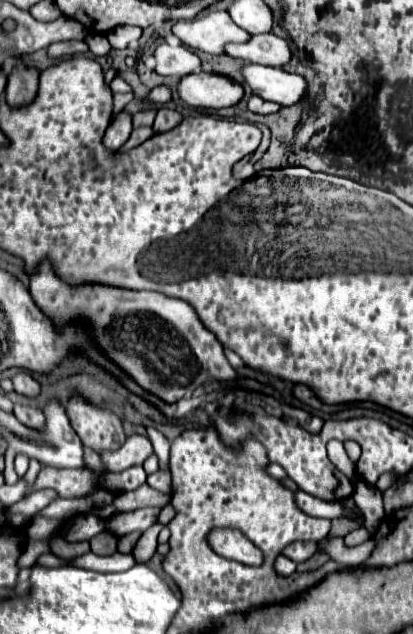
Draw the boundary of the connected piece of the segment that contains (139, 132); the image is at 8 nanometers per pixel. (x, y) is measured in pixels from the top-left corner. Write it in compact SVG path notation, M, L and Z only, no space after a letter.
M136 128L136 130L132 130L132 134L130 134L128 142L126 142L118 152L128 152L128 150L132 150L132 148L140 146L140 144L142 144L144 140L148 140L152 134L154 134L154 132L152 132L152 128Z

